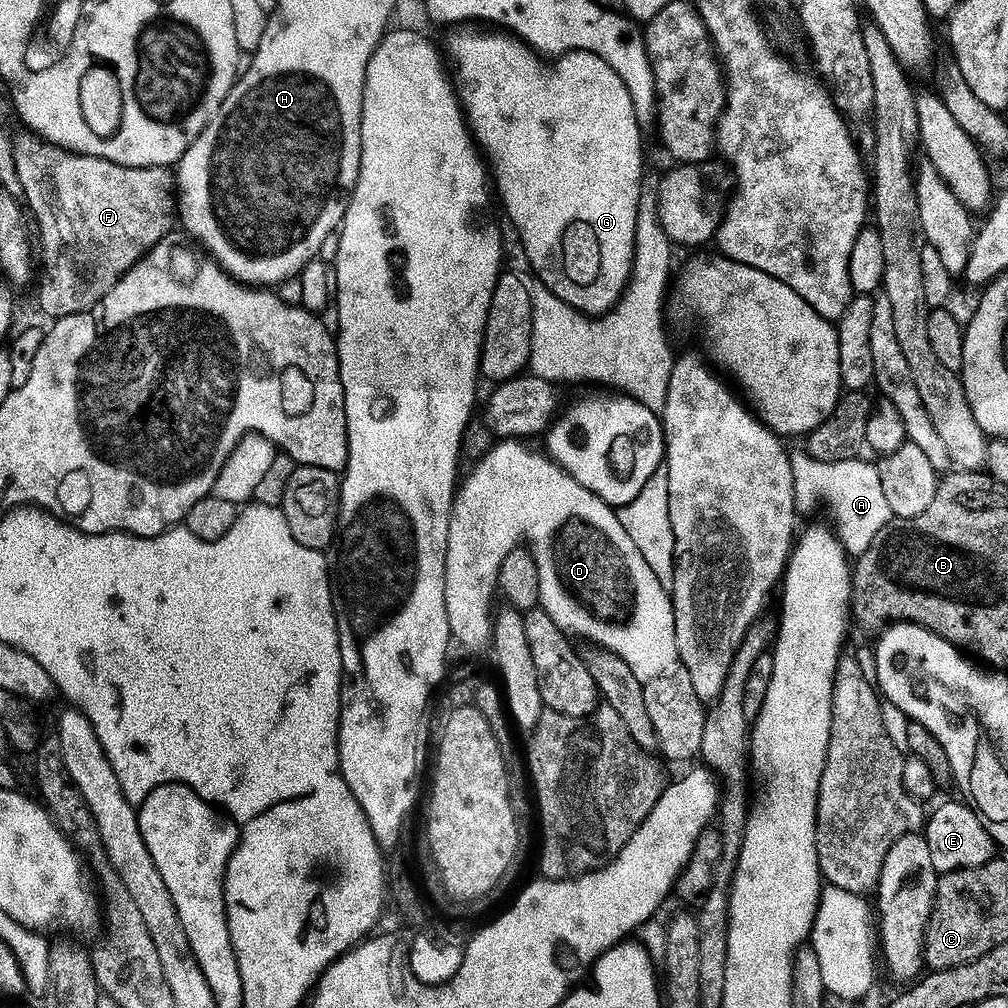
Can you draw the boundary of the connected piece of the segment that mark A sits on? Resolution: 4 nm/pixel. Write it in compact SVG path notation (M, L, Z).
M800 446L790 452L793 511L798 514L808 512L813 508L814 500L826 501L836 518L840 544L854 558L865 552L878 530L893 517L886 494L882 491L877 465L862 459L857 456L836 462L820 462L813 460Z

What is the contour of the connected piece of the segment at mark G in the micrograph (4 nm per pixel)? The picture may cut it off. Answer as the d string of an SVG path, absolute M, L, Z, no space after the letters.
M464 22L449 27L442 50L445 55L450 54L453 62L458 66L464 84L457 85L457 99L460 101L467 127L475 143L479 145L482 152L484 147L483 155L490 165L491 179L492 176L496 179L496 188L500 191L504 212L520 235L520 244L524 247L525 258L528 259L527 267L554 295L562 298L562 302L566 302L571 308L576 308L585 314L603 314L620 299L620 293L624 291L628 277L632 275L632 251L636 245L636 215L642 187L640 171L644 168L644 148L640 145L642 129L635 120L630 94L627 93L622 78L618 78L618 74L615 74L602 58L584 49L565 52L553 63L554 68L542 68L540 63L534 61L535 53L525 45L517 41L511 42L510 39L501 38L500 35L492 32L484 34L472 32L468 27L470 26Z

